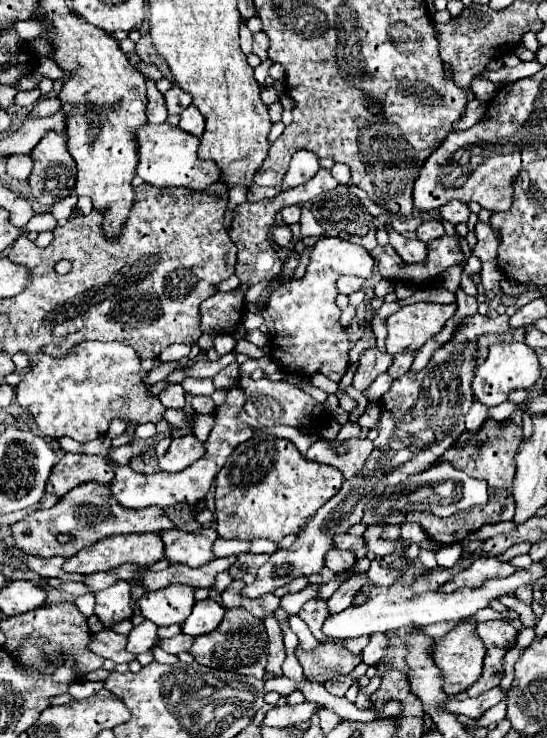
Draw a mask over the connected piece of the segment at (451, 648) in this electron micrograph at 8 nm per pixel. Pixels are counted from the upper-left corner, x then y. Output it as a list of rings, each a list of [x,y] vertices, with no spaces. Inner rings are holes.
[[[459,622],[449,634],[445,634],[437,642],[435,648],[435,664],[443,674],[443,692],[447,696],[453,696],[467,690],[467,686],[471,686],[479,678],[483,658],[485,658],[485,646],[477,634],[475,622]]]

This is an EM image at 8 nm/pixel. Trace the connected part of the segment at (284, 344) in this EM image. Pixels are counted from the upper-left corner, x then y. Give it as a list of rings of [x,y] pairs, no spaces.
[[[319,238],[307,272],[297,282],[287,282],[271,294],[267,310],[275,320],[275,338],[271,340],[271,356],[277,360],[281,370],[311,376],[315,372],[339,382],[349,366],[349,340],[345,330],[339,326],[341,310],[335,306],[335,280],[341,274],[371,278],[373,272],[371,254],[349,240],[341,238]]]

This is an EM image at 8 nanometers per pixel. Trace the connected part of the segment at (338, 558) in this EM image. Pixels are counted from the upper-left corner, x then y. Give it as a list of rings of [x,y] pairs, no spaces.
[[[333,548],[333,550],[327,552],[327,562],[325,562],[325,566],[327,566],[329,570],[333,570],[333,572],[343,572],[343,570],[351,568],[351,566],[355,564],[355,560],[357,560],[357,558],[355,558],[355,552]]]

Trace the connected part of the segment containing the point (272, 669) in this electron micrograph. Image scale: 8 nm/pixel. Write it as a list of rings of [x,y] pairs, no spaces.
[[[267,614],[263,618],[263,624],[269,634],[269,656],[267,656],[267,672],[275,678],[281,678],[281,664],[285,660],[285,644],[283,644],[283,630],[279,626],[279,620],[273,614]]]

